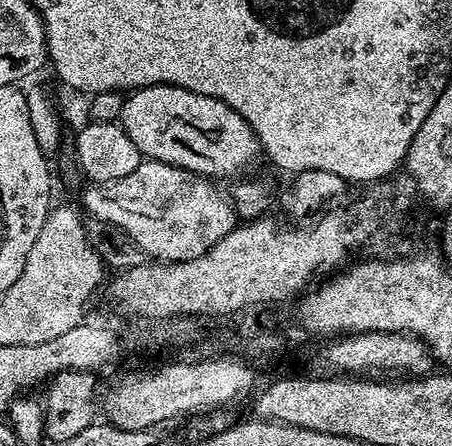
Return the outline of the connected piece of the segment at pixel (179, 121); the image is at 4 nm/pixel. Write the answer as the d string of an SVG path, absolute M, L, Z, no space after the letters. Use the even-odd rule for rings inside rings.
M153 85L130 92L123 101L121 126L137 145L140 156L180 167L208 181L238 180L242 176L239 174L261 155L253 129L229 105L173 85Z

